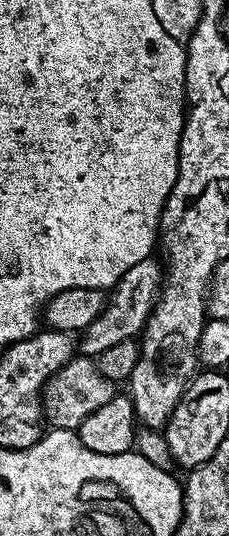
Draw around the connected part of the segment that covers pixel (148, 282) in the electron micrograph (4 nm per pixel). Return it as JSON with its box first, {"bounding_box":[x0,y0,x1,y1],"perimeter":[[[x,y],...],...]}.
{"bounding_box":[80,257,164,357],"perimeter":[[[151,257],[144,261],[139,261],[137,265],[132,265],[124,277],[114,284],[108,295],[108,302],[100,317],[88,325],[88,329],[81,336],[80,351],[83,355],[97,357],[104,353],[104,349],[112,349],[112,345],[120,345],[120,341],[138,339],[142,330],[146,328],[148,317],[154,311],[154,306],[158,300],[158,294],[162,291],[164,282],[164,267],[161,262],[157,263],[157,258]]]}

